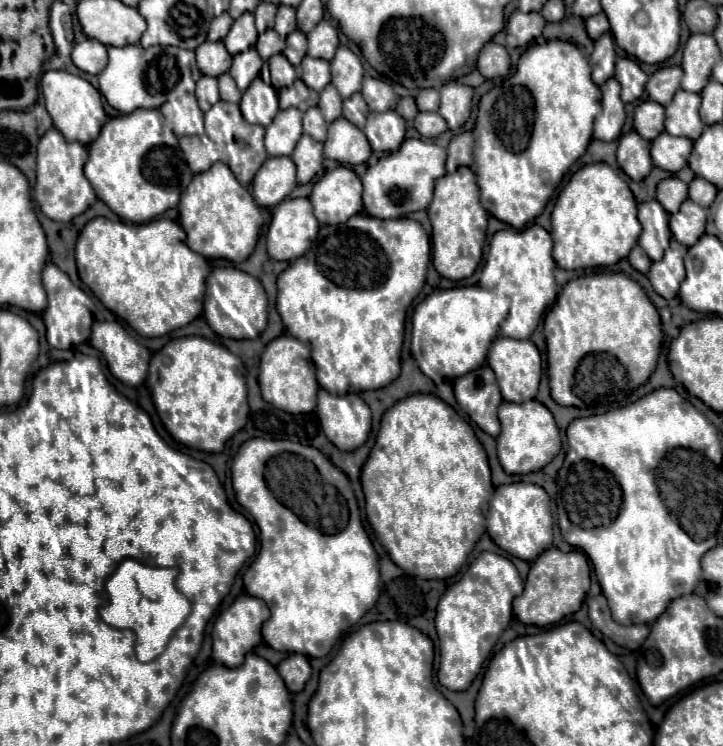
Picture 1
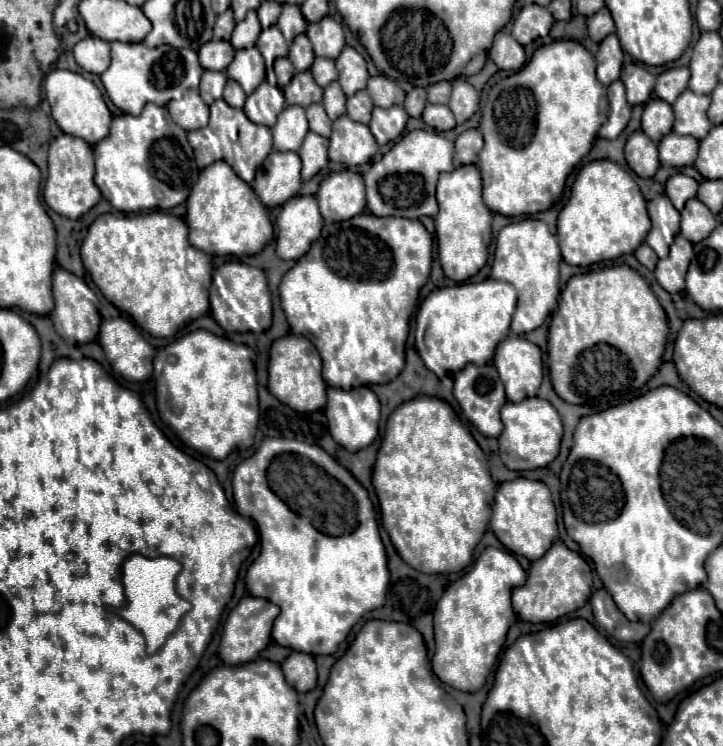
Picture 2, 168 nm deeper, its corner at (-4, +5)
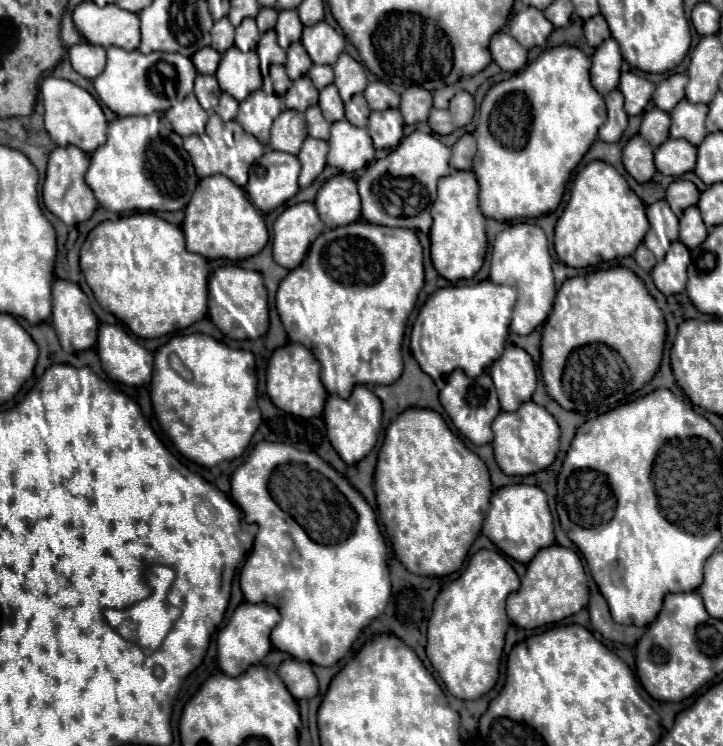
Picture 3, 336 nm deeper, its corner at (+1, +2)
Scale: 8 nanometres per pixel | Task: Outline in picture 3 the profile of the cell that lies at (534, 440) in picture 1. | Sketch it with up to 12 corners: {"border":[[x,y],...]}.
{"border":[[539,404],[499,412],[493,450],[507,476],[549,468],[559,426]]}

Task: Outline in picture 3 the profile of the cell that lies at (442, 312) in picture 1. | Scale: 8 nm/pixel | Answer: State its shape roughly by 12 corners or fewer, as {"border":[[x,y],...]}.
{"border":[[491,280],[447,286],[410,342],[434,380],[503,354],[515,298]]}

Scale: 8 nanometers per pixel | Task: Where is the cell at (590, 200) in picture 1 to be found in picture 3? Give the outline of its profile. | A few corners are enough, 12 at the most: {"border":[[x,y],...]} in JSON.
{"border":[[607,162],[573,180],[555,252],[573,268],[631,256],[645,204]]}

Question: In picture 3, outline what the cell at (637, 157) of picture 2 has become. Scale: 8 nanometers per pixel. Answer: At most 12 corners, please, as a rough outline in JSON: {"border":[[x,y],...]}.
{"border":[[639,134],[623,148],[623,166],[637,182],[653,178],[653,148]]}

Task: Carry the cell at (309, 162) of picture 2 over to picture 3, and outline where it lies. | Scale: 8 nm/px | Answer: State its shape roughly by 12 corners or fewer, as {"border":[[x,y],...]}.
{"border":[[307,138],[297,154],[299,186],[307,188],[323,172],[327,142]]}

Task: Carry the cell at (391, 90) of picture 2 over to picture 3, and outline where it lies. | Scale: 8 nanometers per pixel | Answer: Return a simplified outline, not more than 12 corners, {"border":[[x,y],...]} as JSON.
{"border":[[383,82],[365,88],[371,110],[399,108],[399,94]]}

